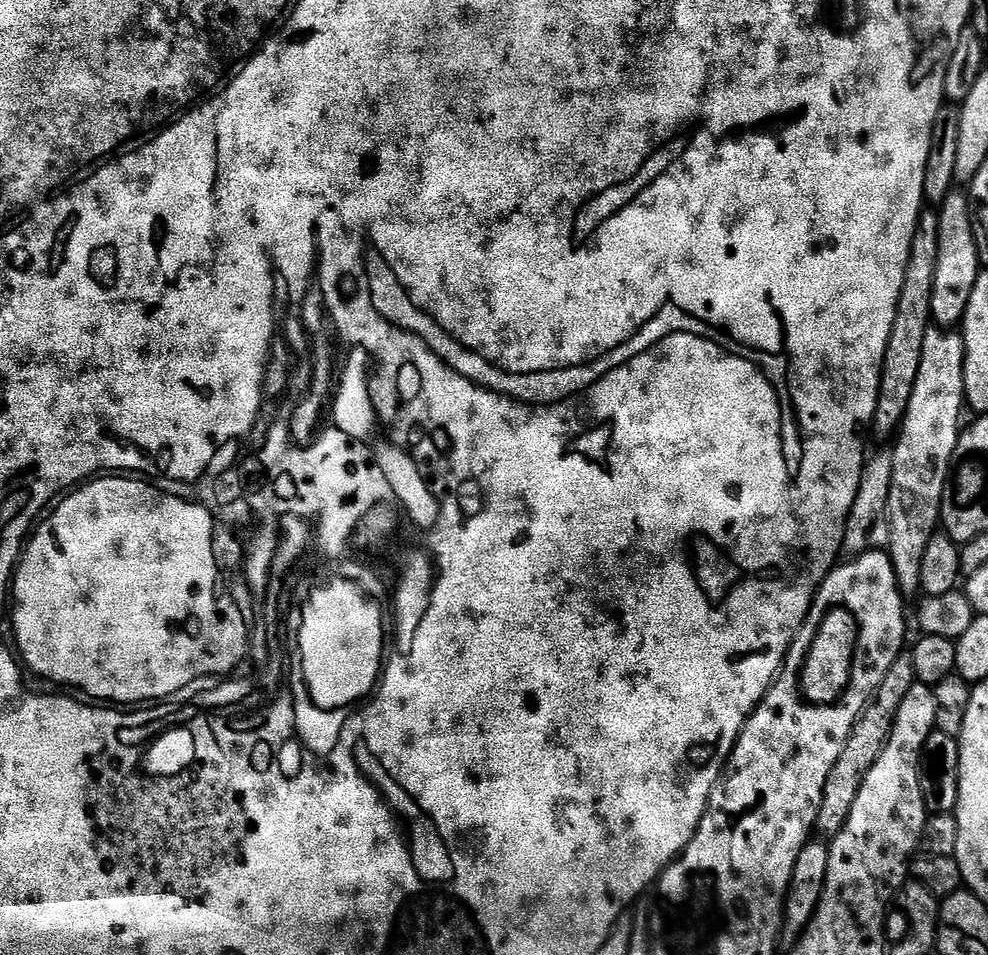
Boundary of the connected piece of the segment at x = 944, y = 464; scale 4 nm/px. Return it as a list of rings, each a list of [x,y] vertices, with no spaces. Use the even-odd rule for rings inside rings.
[[[929,326],[926,339],[922,341],[922,363],[918,365],[918,378],[914,378],[914,394],[910,394],[910,406],[906,406],[904,420],[895,437],[896,448],[891,449],[892,477],[888,495],[888,547],[886,549],[898,586],[905,597],[912,598],[920,592],[922,578],[922,554],[930,538],[937,535],[940,524],[940,503],[948,477],[948,465],[952,462],[954,446],[962,431],[960,407],[965,407],[964,399],[964,338],[959,331]]]

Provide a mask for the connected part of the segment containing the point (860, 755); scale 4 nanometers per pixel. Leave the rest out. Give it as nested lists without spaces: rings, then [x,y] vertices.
[[[901,654],[894,658],[894,666],[886,670],[886,678],[882,678],[882,686],[872,695],[872,701],[864,708],[864,713],[850,730],[850,738],[846,738],[846,746],[842,746],[842,754],[838,754],[838,762],[830,769],[830,778],[826,778],[826,790],[822,790],[822,806],[818,810],[815,831],[831,838],[846,826],[846,818],[850,818],[850,809],[854,807],[854,798],[858,798],[858,790],[862,790],[862,782],[866,782],[866,774],[870,774],[870,766],[878,762],[878,754],[886,746],[890,738],[890,730],[894,726],[894,718],[898,718],[898,706],[902,706],[902,698],[906,698],[910,686],[917,683],[914,674],[914,662],[911,655]]]

